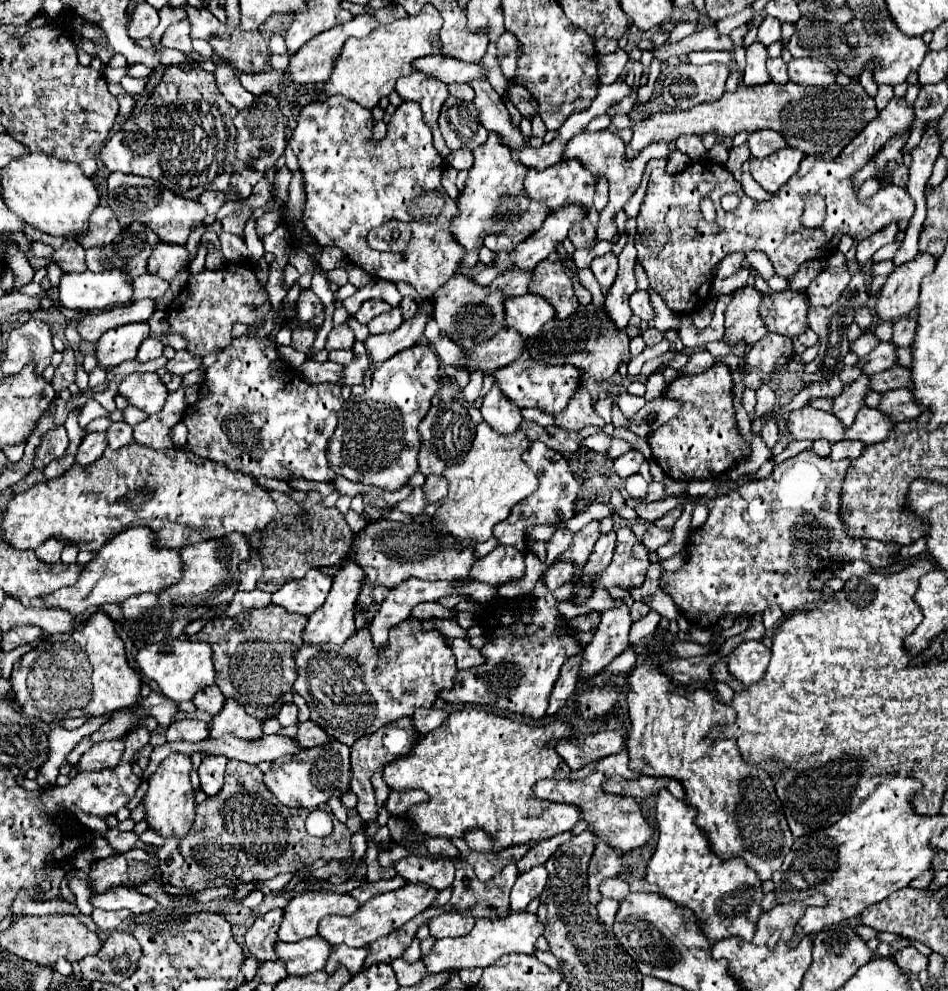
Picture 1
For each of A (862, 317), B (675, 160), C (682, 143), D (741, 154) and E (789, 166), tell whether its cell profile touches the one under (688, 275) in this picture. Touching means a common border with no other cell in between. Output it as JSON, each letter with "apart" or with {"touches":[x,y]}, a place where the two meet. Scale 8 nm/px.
{"A":"apart","B":{"touches":[676,172]},"C":{"touches":[700,161]},"D":{"touches":[728,169]},"E":{"touches":[792,176]}}

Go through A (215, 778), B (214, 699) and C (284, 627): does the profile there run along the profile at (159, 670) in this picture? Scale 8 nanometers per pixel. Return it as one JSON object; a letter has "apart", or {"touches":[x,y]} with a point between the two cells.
{"A":"apart","B":{"touches":[202,689]},"C":{"touches":[212,654]}}

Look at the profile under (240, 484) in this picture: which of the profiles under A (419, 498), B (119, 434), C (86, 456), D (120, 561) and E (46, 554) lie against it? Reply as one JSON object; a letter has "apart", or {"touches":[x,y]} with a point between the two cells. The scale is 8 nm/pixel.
{"A":"apart","B":{"touches":[119,448]},"C":{"touches":[93,461]},"D":{"touches":[143,526]},"E":{"touches":[50,538]}}

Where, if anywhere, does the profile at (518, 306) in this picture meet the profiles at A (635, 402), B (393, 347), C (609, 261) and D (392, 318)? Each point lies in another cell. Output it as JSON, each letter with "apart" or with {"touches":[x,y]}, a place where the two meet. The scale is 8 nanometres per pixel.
{"A":"apart","B":"apart","C":"apart","D":"apart"}

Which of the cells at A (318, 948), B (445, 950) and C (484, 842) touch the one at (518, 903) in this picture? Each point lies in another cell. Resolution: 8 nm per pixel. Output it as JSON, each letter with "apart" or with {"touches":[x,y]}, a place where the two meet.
{"A":"apart","B":{"touches":[518,911]},"C":"apart"}

